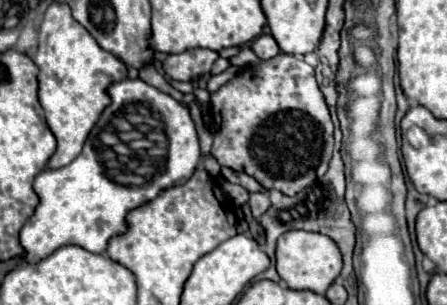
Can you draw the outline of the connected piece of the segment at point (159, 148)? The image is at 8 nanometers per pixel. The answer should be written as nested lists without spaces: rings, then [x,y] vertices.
[[[142,79],[116,81],[108,87],[108,95],[112,101],[90,131],[82,153],[70,165],[60,169],[44,169],[34,179],[34,191],[40,203],[26,225],[20,229],[20,245],[26,251],[26,263],[38,263],[64,245],[80,245],[90,253],[104,253],[108,239],[126,231],[124,217],[130,209],[148,203],[164,189],[186,183],[200,161],[198,133],[184,103],[144,83]]]

